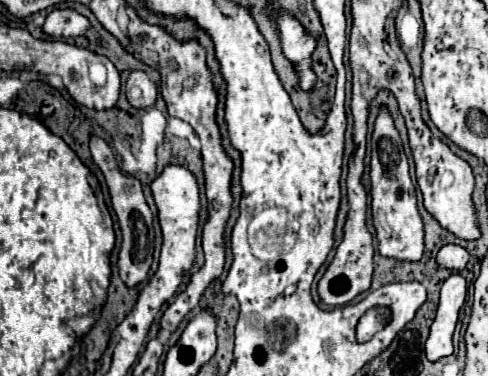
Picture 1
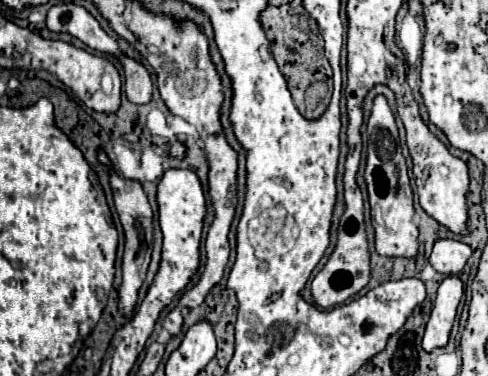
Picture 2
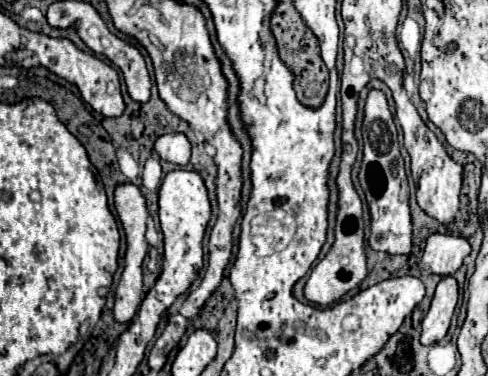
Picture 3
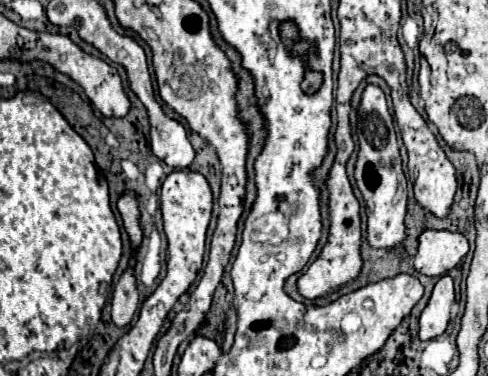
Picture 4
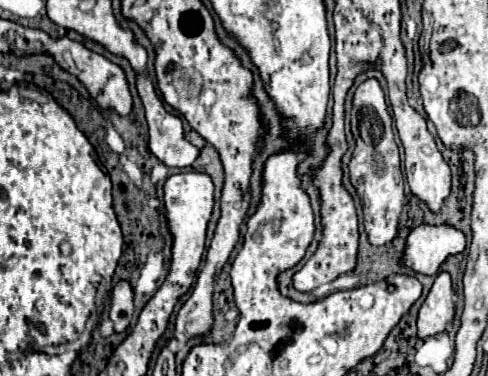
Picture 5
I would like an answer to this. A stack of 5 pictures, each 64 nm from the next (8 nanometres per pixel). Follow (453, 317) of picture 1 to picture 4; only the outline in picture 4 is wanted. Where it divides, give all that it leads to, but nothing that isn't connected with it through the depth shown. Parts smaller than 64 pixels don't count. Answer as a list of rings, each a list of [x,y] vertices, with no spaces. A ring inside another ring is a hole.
[[[446,274],[442,276],[432,292],[432,298],[424,312],[420,314],[420,340],[434,340],[436,336],[444,334],[450,322],[450,308],[456,300],[454,280]]]

